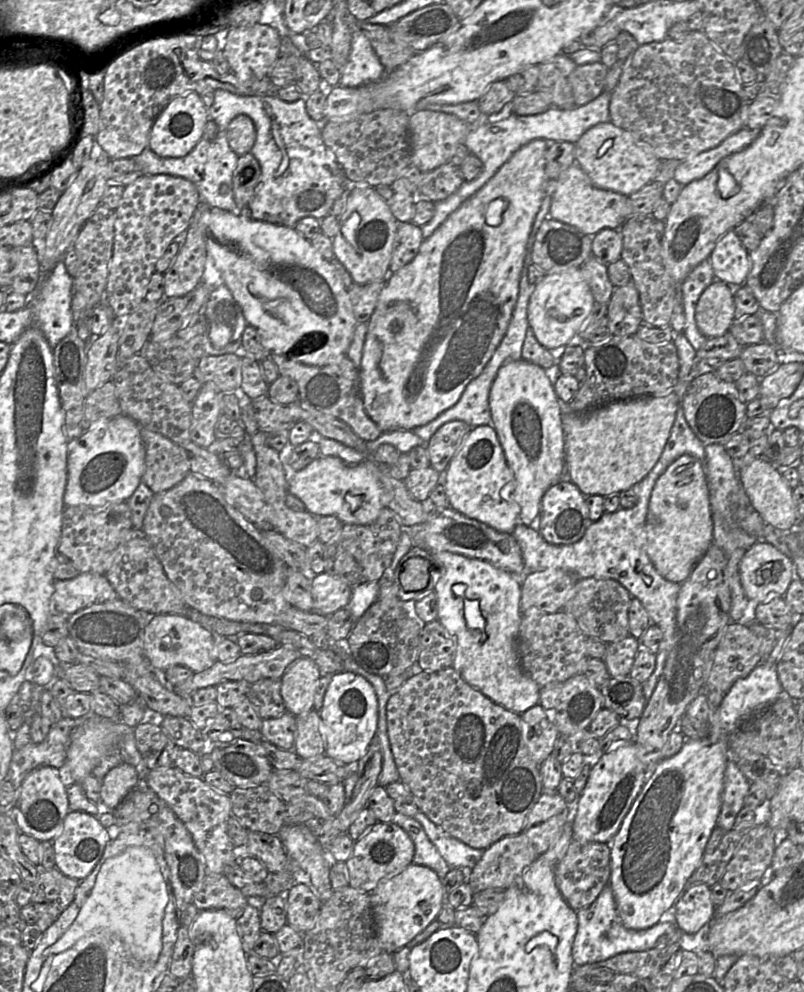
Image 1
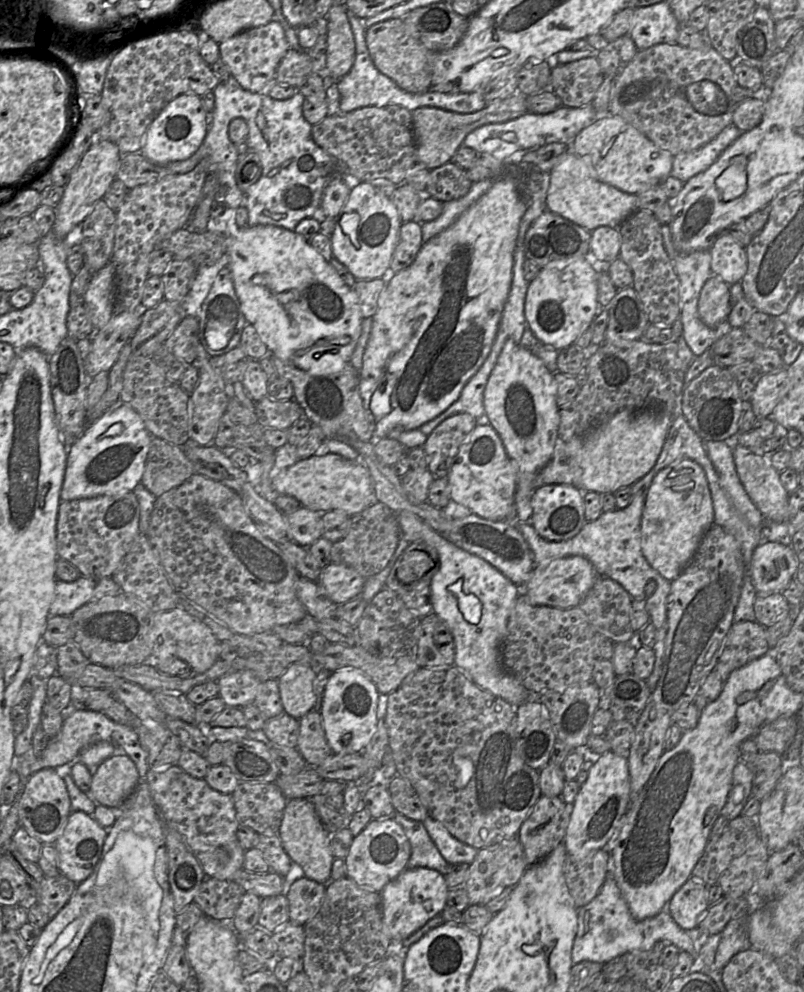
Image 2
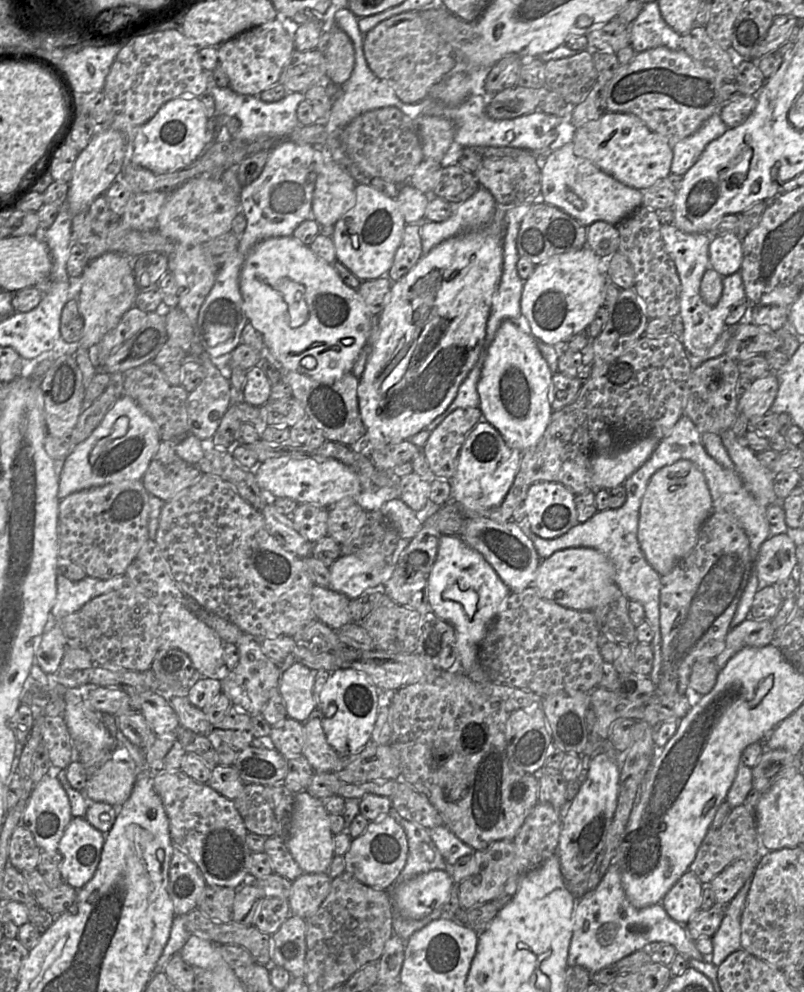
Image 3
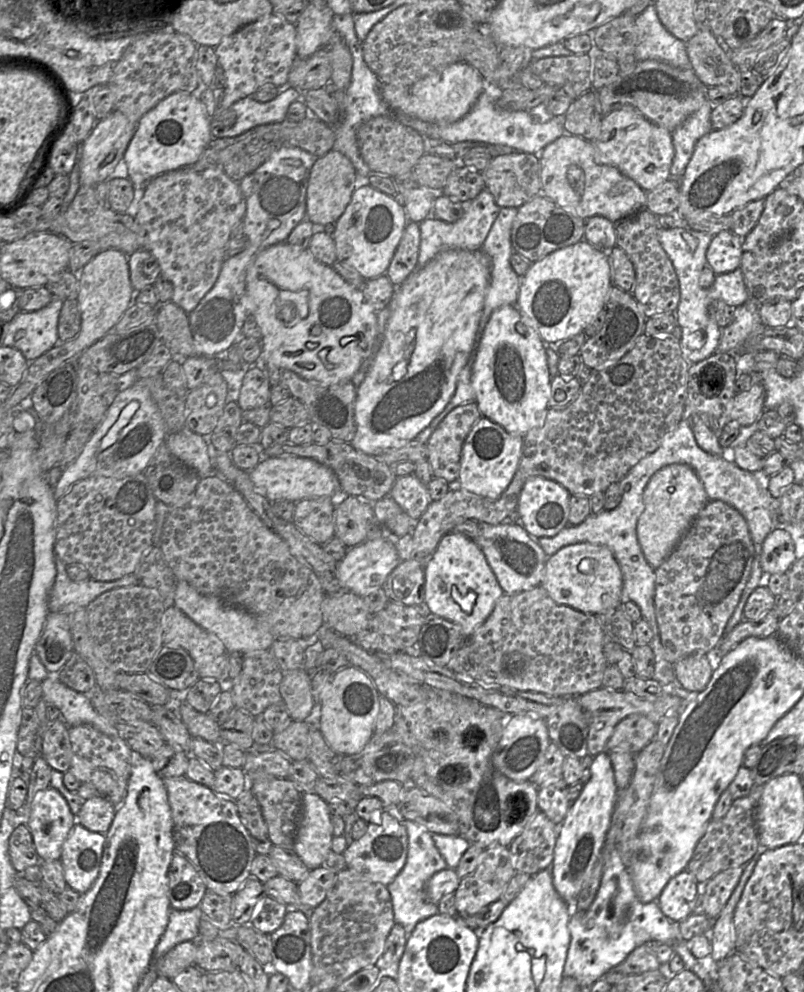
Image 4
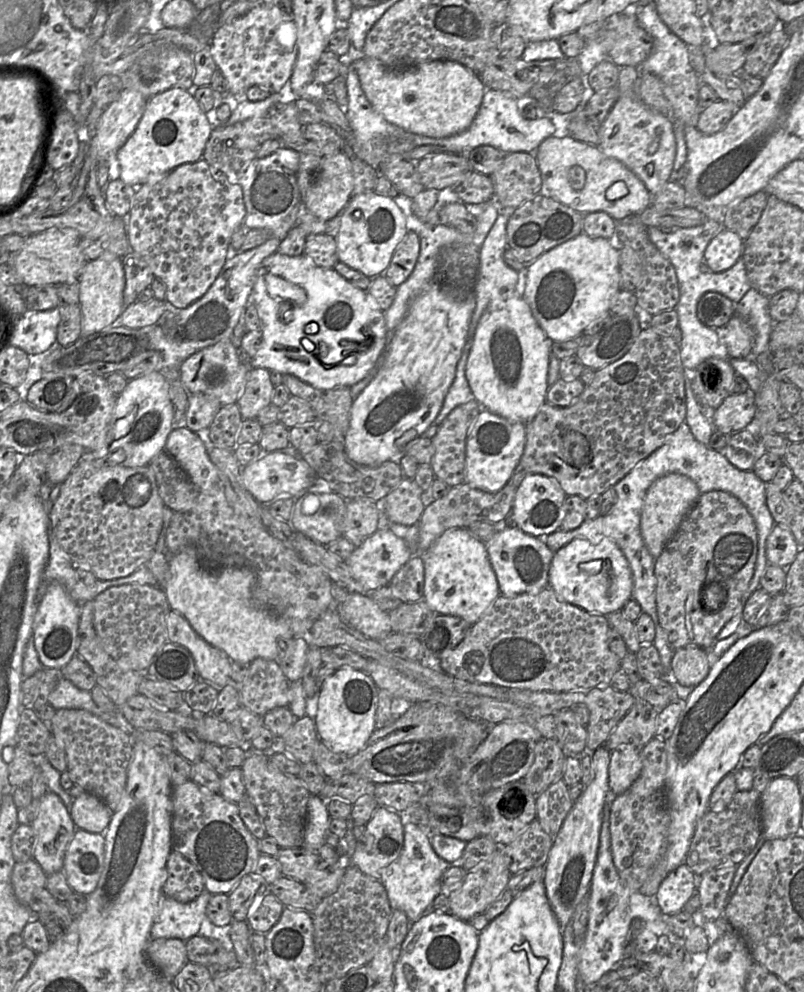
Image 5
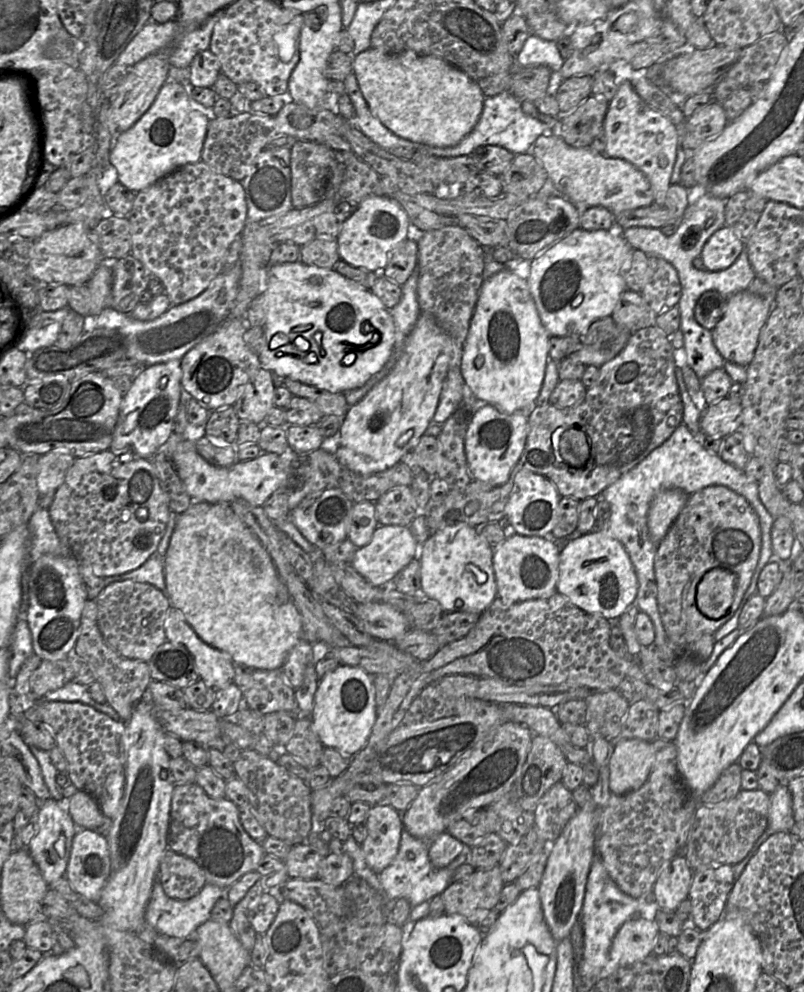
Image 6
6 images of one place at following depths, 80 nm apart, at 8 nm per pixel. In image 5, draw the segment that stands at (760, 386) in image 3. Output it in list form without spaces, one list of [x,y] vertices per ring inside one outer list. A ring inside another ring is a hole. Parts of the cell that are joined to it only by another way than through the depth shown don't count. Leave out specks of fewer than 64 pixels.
[[[750,388],[742,394],[732,394],[715,410],[713,425],[722,432],[736,433],[751,427],[755,412],[755,395]]]

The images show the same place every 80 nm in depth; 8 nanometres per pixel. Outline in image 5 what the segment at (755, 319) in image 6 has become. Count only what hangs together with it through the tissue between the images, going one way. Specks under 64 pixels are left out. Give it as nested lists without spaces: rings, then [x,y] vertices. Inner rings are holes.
[[[735,314],[722,329],[716,330],[721,334],[730,358],[750,357],[753,348],[753,331],[746,320]]]

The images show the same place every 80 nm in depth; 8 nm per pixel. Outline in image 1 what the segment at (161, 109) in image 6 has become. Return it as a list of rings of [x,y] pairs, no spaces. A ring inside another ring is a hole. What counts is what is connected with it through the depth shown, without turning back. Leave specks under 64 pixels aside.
[[[189,92],[177,96],[165,106],[154,121],[150,130],[148,148],[163,158],[183,157],[190,153],[203,138],[208,120],[208,109],[198,93]]]

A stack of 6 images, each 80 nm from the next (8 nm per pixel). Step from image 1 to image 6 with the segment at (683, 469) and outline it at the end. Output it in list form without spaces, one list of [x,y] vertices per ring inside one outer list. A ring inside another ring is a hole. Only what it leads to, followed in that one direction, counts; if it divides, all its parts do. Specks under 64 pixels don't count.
[[[679,489],[663,490],[654,497],[647,516],[647,526],[655,544],[663,540],[688,499],[689,495]]]

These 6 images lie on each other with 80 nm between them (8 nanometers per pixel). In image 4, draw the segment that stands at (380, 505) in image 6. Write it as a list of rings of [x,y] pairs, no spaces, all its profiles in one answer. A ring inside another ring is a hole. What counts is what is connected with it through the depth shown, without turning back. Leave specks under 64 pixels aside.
[[[415,475],[397,477],[390,491],[390,497],[411,518],[419,519],[433,502],[428,487],[422,484]]]

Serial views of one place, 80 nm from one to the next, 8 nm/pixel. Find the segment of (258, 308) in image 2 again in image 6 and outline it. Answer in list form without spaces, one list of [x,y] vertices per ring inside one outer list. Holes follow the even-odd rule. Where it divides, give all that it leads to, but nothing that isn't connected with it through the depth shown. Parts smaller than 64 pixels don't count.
[[[299,260],[273,266],[268,264],[266,290],[262,295],[266,310],[266,323],[263,328],[265,341],[258,353],[262,369],[331,393],[343,393],[362,387],[383,369],[392,356],[395,324],[390,310],[370,290],[345,278],[334,269],[306,265]],[[296,337],[303,337],[310,343],[307,352],[300,351],[294,345]],[[349,352],[356,353],[356,360],[345,366],[342,360]]]

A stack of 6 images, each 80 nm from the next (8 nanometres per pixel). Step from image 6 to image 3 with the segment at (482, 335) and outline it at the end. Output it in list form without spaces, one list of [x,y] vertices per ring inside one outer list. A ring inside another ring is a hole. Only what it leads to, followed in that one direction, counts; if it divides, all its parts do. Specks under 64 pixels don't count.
[[[503,321],[488,348],[477,384],[477,392],[482,419],[493,425],[511,448],[522,452],[535,446],[543,436],[553,412],[552,377],[553,373],[539,351],[537,340],[529,332],[523,331],[516,322]]]

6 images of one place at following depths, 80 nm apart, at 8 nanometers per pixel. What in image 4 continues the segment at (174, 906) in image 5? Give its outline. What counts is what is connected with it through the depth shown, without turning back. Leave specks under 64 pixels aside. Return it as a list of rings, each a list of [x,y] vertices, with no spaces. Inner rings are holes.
[[[199,906],[189,910],[170,909],[167,927],[154,950],[154,960],[183,941],[198,940],[203,912]]]

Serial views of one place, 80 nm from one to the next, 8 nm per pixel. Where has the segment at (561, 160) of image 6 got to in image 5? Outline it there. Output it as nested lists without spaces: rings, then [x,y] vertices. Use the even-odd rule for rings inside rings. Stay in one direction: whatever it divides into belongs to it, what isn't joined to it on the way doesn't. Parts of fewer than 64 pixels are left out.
[[[550,136],[543,140],[535,150],[535,158],[542,177],[542,195],[549,195],[564,205],[585,215],[602,211],[609,214],[615,221],[621,221],[645,210],[652,203],[652,195],[629,168],[617,159],[607,157],[599,147],[575,140],[571,136]]]

